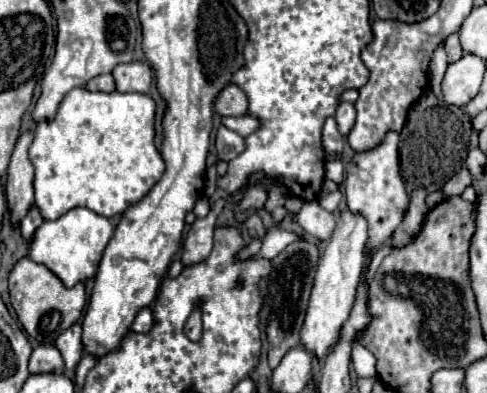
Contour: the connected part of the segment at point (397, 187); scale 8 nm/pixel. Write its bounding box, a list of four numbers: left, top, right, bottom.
[346,132,408,256]

